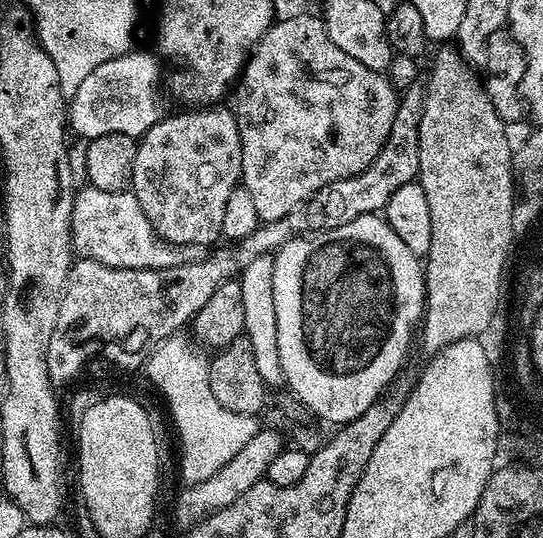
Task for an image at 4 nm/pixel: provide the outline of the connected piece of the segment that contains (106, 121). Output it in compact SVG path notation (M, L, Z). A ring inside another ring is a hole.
M135 49L97 67L81 83L68 104L70 130L87 141L109 134L141 138L161 118L160 66L162 67L160 60L153 53L151 55Z

